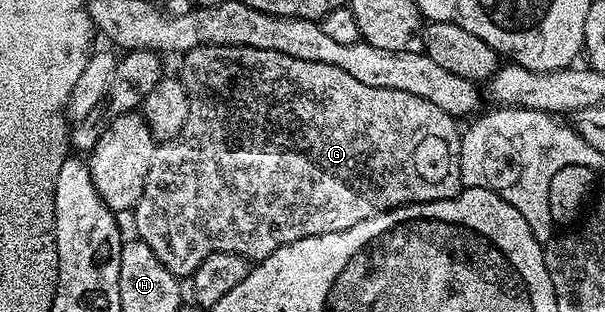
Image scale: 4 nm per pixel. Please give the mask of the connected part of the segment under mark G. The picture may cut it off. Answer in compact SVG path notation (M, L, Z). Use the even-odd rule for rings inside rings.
M197 46L185 53L182 60L181 79L189 94L189 118L185 118L185 126L181 126L181 134L177 134L177 138L164 140L156 147L153 154L153 166L149 166L149 174L145 178L145 190L133 209L133 217L135 216L134 235L143 240L145 246L149 246L149 250L153 250L153 254L157 254L161 263L177 278L190 277L197 270L197 266L201 266L201 262L205 262L205 258L209 258L209 254L228 252L229 254L243 256L246 260L258 262L269 258L269 254L273 254L273 250L281 250L281 246L292 244L301 238L349 230L349 226L357 226L357 222L365 222L365 218L373 218L382 212L390 212L392 208L402 208L405 204L428 204L434 200L452 200L465 187L461 178L461 146L459 145L461 128L455 125L458 124L456 117L450 116L445 110L441 110L441 106L433 106L433 102L422 100L413 94L405 94L405 90L381 90L377 86L365 86L365 82L357 82L357 78L345 74L345 70L337 70L337 66L329 66L325 62L305 62L301 58L289 58L289 54L277 54L277 50L257 50L249 46Z

